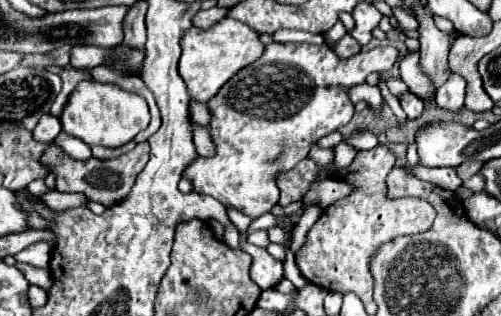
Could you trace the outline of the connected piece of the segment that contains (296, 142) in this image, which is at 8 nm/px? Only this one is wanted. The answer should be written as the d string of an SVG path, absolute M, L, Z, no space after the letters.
M273 42L265 48L261 60L253 62L233 76L213 100L209 100L211 128L209 134L217 146L217 156L197 158L183 176L195 186L195 192L213 196L215 200L243 210L247 216L257 218L267 214L279 200L279 190L275 176L281 170L291 170L299 160L307 158L311 142L335 132L339 126L347 124L353 116L353 102L349 98L349 88L363 84L371 72L387 72L397 62L399 52L393 46L377 46L369 52L359 52L349 60L341 60L329 46L313 44L281 44Z

